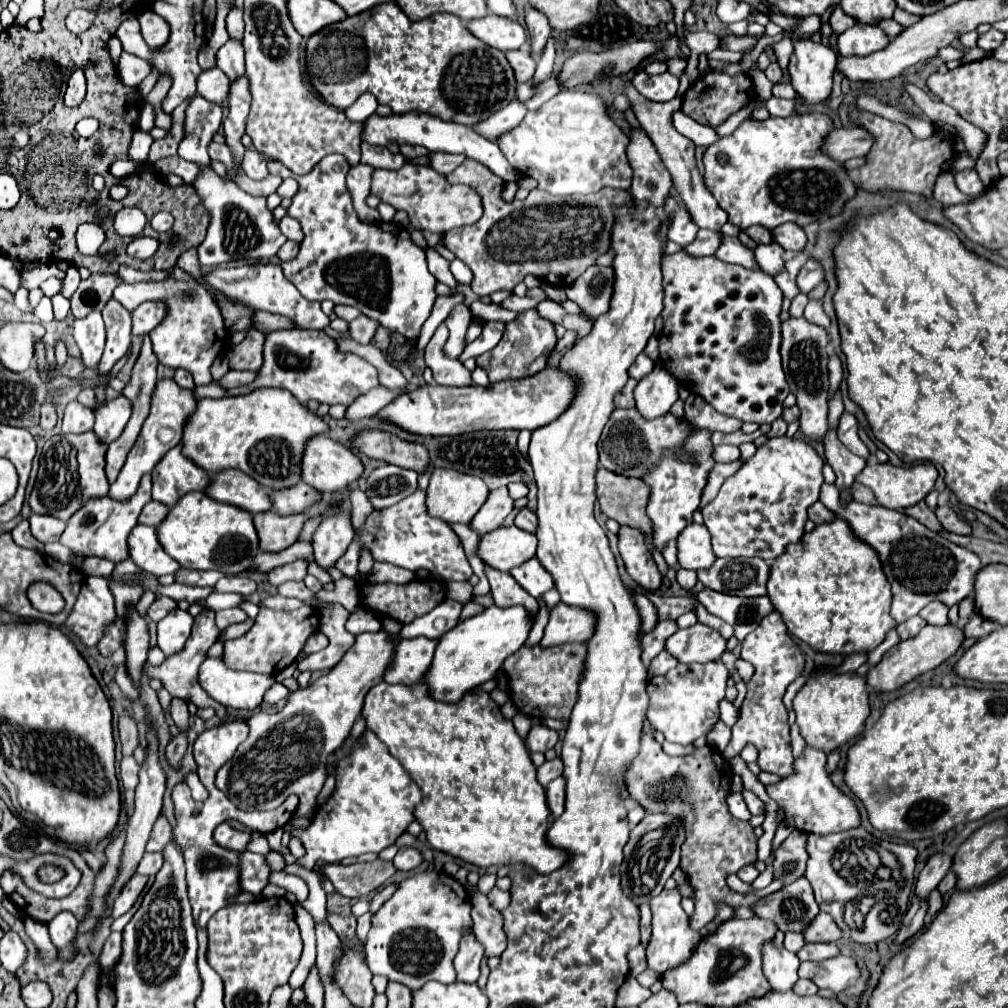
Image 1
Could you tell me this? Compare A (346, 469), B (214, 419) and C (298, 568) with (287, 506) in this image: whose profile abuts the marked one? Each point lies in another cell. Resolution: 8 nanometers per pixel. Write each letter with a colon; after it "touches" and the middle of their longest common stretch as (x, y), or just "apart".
A: touches (311, 487)
B: touches (285, 487)
C: apart

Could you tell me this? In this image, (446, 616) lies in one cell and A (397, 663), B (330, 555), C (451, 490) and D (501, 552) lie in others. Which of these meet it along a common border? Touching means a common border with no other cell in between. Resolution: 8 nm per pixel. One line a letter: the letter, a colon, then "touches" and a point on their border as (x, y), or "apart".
A: touches (417, 637)
B: apart
C: apart
D: apart

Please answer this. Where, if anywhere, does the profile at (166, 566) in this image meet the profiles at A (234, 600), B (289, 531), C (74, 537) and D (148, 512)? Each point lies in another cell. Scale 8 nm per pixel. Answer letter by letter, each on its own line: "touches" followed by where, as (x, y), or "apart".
A: apart
B: apart
C: touches (127, 537)
D: touches (146, 525)

